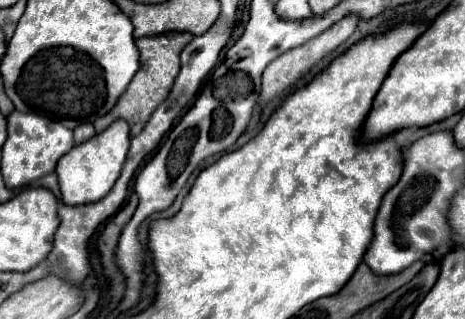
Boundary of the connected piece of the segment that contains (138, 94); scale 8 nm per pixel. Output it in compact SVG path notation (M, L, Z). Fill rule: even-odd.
M163 33L159 37L141 37L137 39L137 49L139 49L139 71L135 73L135 77L131 79L127 91L119 97L117 105L101 119L97 119L93 125L95 125L95 131L101 133L105 131L113 121L117 119L123 119L129 123L129 129L131 129L131 137L139 135L139 131L145 127L147 119L151 117L151 113L155 111L155 107L159 103L163 103L163 99L167 99L171 87L173 87L173 81L175 77L179 75L179 53L181 49L191 41L193 37L189 33Z

